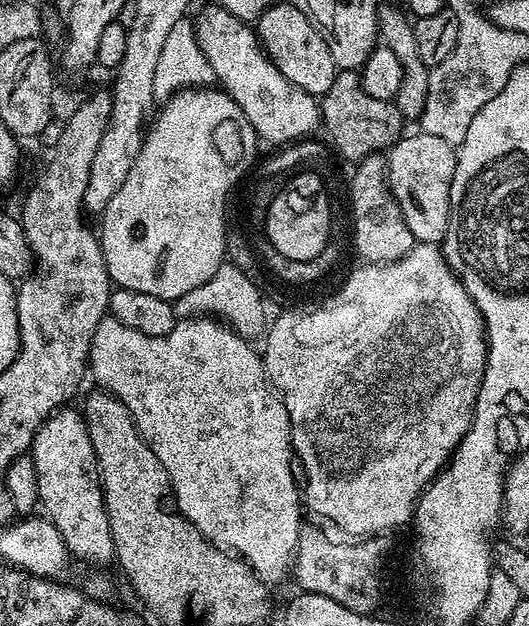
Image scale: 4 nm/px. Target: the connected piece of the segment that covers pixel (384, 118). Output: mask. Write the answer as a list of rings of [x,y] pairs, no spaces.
[[[354,69],[338,70],[333,87],[321,94],[321,125],[327,128],[336,151],[350,163],[358,163],[376,151],[390,150],[405,133],[403,116],[394,101],[373,99],[364,91],[360,74]]]

